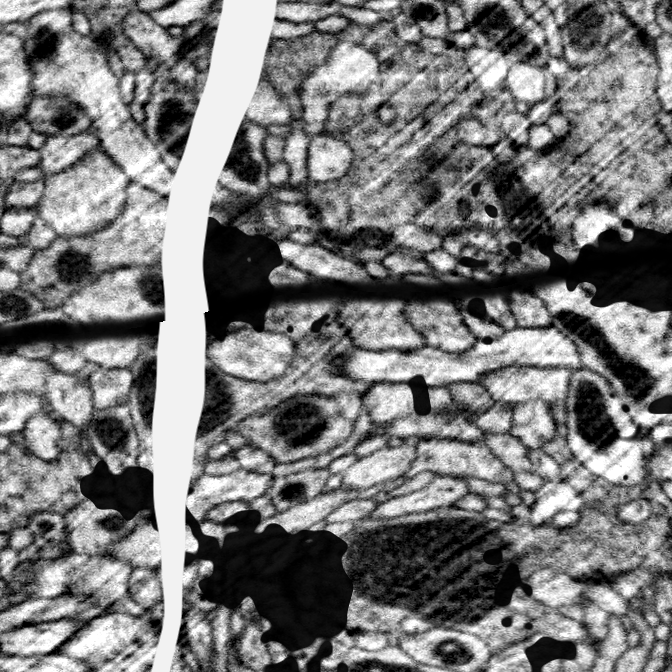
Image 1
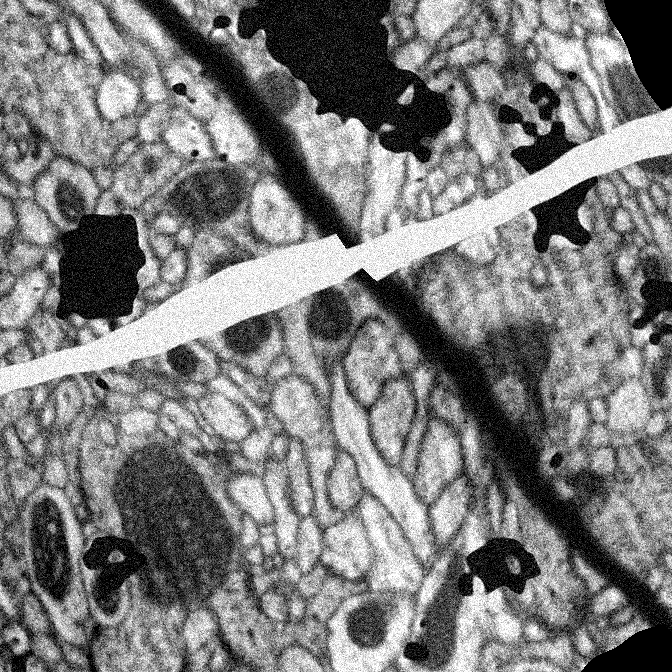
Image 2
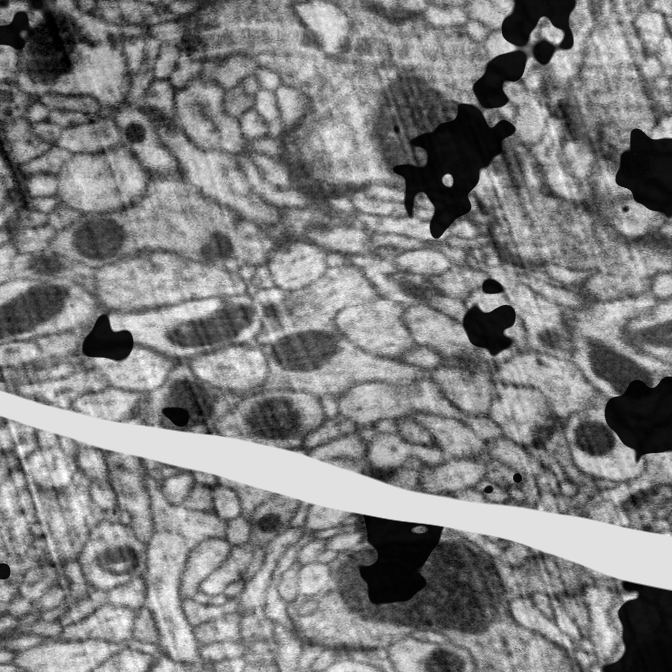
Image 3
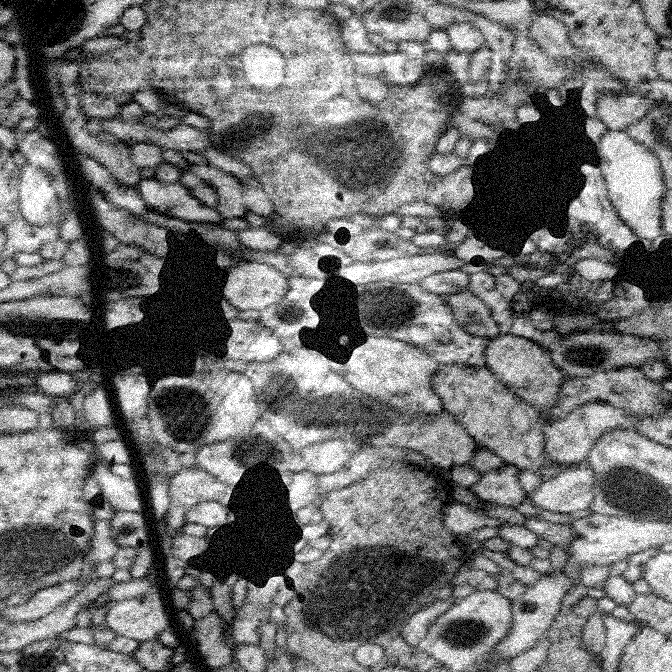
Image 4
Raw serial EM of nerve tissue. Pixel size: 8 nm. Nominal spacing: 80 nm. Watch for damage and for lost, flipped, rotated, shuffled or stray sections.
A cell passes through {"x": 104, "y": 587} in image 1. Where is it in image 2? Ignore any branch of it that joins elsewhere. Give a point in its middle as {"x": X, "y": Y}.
{"x": 32, "y": 226}

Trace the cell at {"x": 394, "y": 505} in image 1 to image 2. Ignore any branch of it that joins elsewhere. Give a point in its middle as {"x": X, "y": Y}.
{"x": 248, "y": 490}

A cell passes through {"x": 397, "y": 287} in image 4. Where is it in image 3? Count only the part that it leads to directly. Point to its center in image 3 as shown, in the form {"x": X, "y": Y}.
{"x": 409, "y": 290}

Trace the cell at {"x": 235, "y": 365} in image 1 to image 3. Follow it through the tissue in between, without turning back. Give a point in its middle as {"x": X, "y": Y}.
{"x": 240, "y": 367}

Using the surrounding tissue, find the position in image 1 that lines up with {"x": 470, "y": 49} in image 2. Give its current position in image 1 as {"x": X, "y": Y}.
{"x": 144, "y": 86}

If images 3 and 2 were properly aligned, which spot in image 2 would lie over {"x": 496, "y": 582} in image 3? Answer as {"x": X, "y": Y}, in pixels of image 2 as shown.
{"x": 207, "y": 585}

